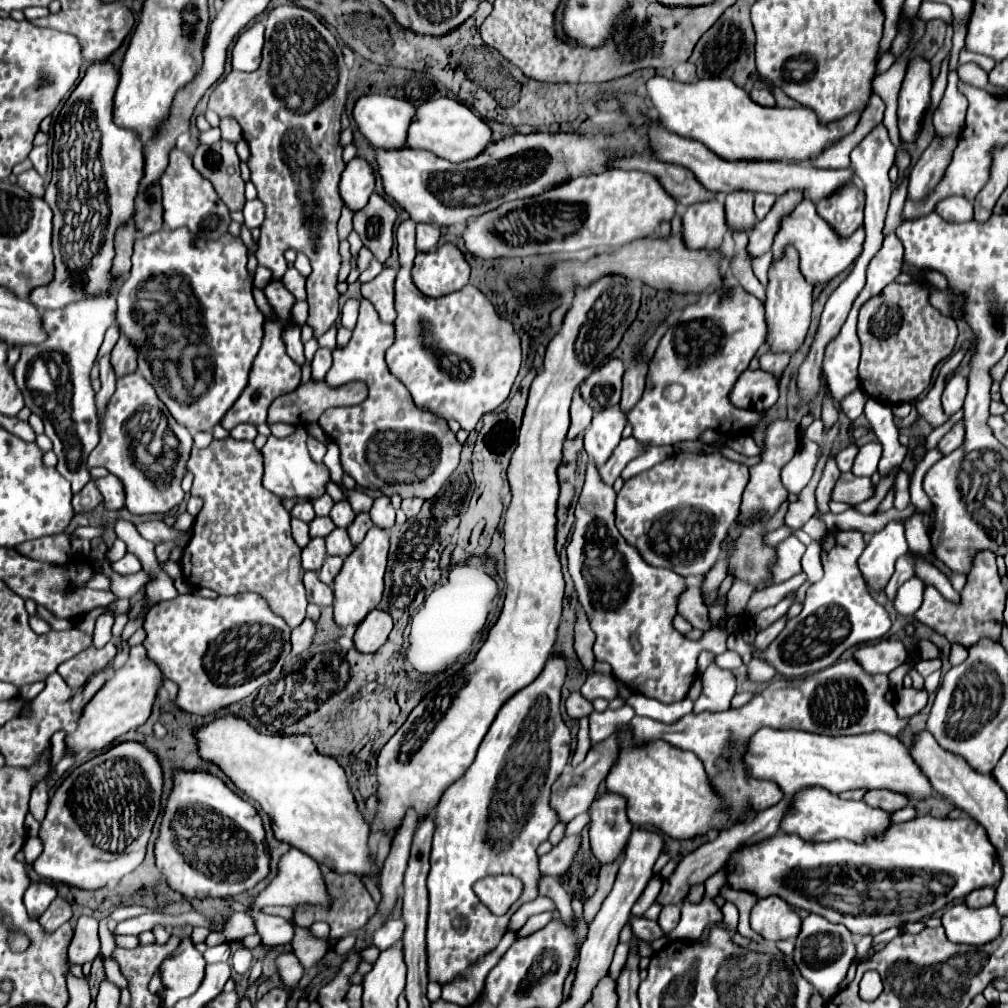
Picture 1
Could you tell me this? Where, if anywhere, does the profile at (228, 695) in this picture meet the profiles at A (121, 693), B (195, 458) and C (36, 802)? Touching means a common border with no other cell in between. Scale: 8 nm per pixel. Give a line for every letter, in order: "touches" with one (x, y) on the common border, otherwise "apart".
A: touches (152, 661)
B: touches (264, 602)
C: apart

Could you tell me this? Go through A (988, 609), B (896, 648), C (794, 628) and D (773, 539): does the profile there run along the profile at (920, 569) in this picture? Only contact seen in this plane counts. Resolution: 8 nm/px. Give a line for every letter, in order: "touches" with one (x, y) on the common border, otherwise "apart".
A: touches (943, 595)
B: apart
C: apart
D: apart

